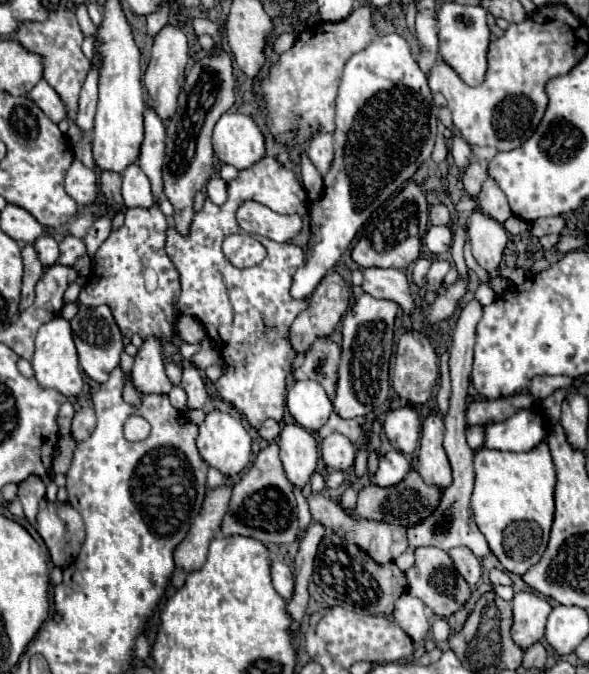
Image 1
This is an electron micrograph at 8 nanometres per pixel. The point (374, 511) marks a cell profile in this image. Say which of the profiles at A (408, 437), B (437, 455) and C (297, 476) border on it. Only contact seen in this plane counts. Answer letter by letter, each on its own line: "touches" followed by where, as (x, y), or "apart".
A: apart
B: touches (424, 481)
C: apart

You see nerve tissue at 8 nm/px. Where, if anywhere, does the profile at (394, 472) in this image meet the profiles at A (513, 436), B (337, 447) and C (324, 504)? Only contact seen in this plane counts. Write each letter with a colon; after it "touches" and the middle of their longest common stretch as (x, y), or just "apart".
A: apart
B: apart
C: apart

